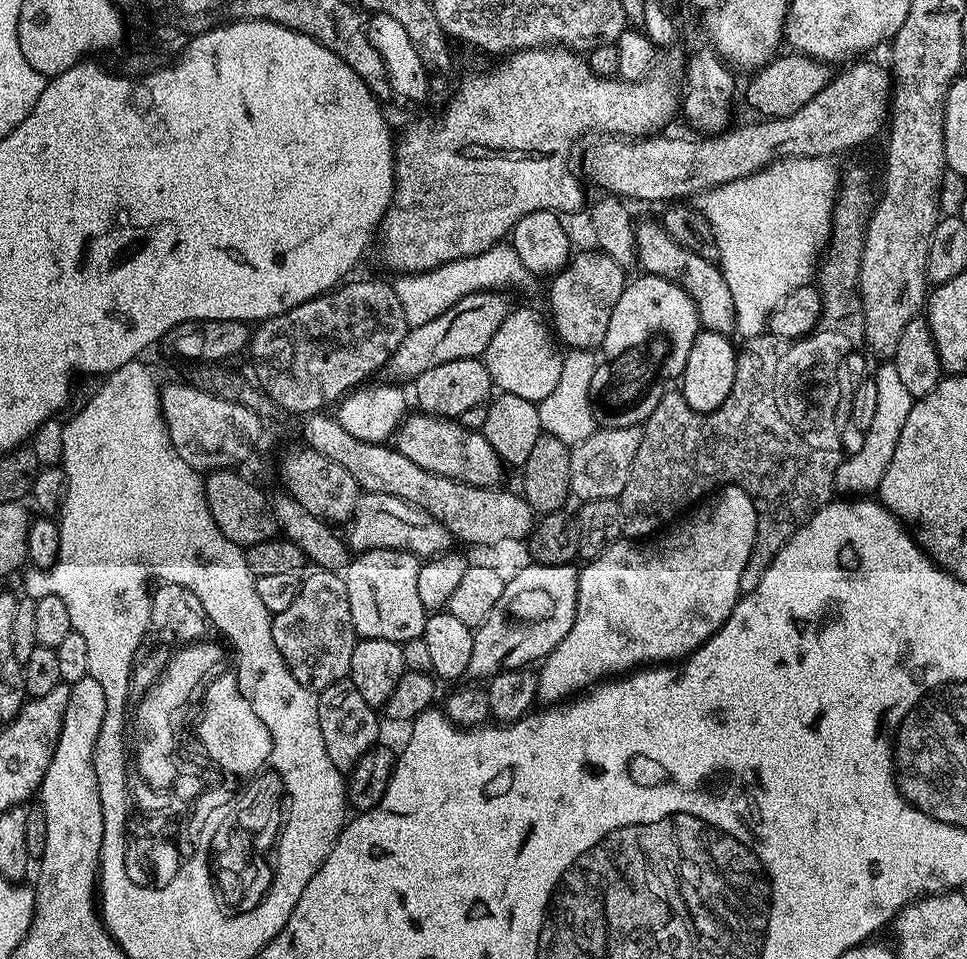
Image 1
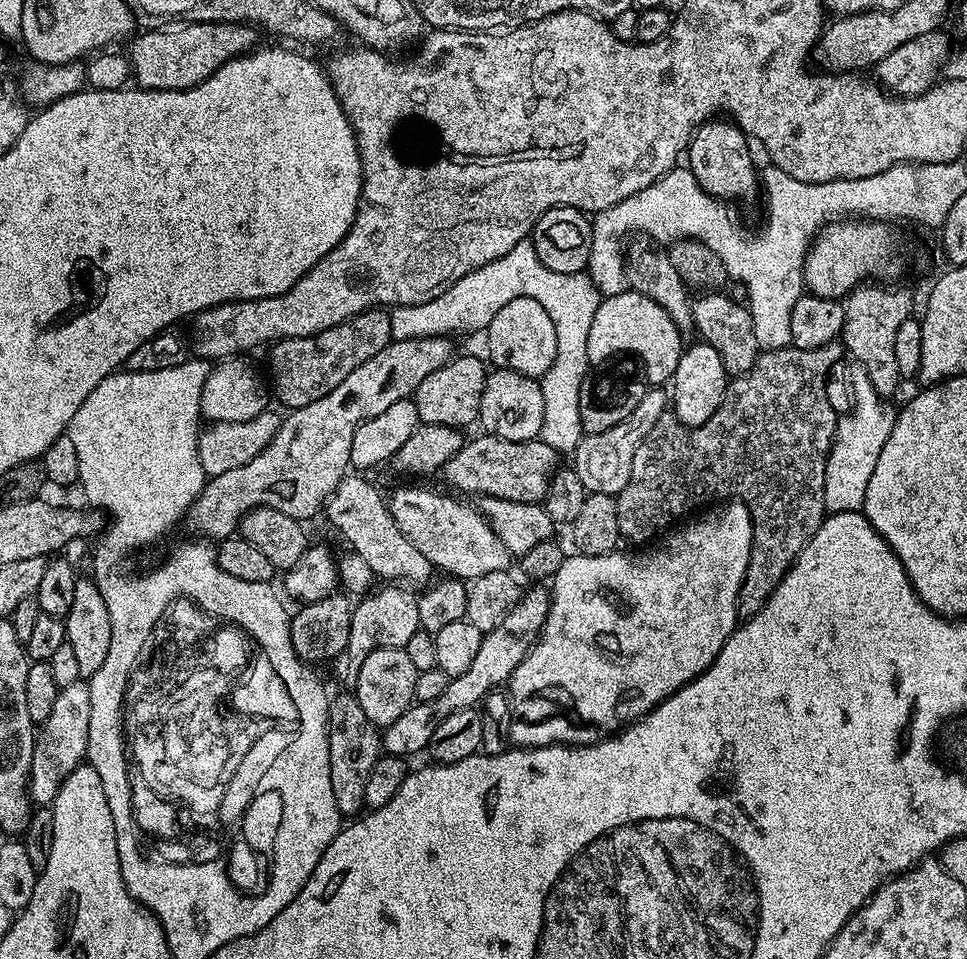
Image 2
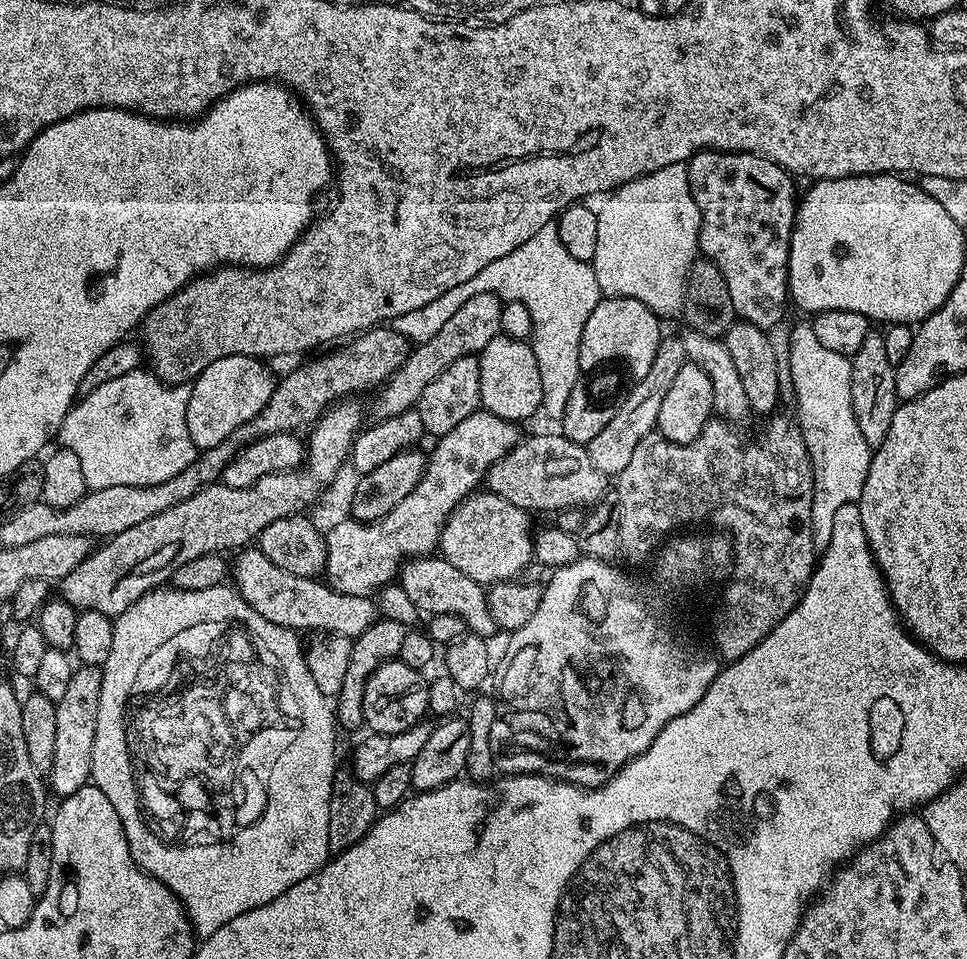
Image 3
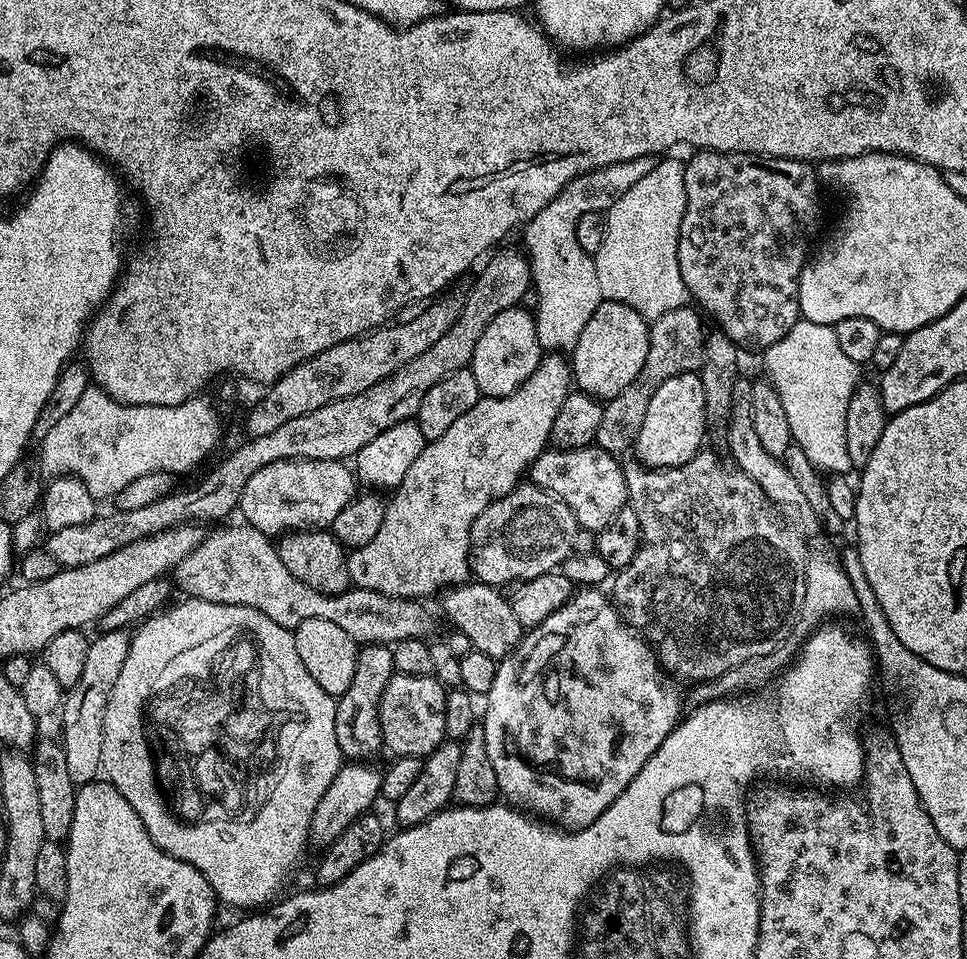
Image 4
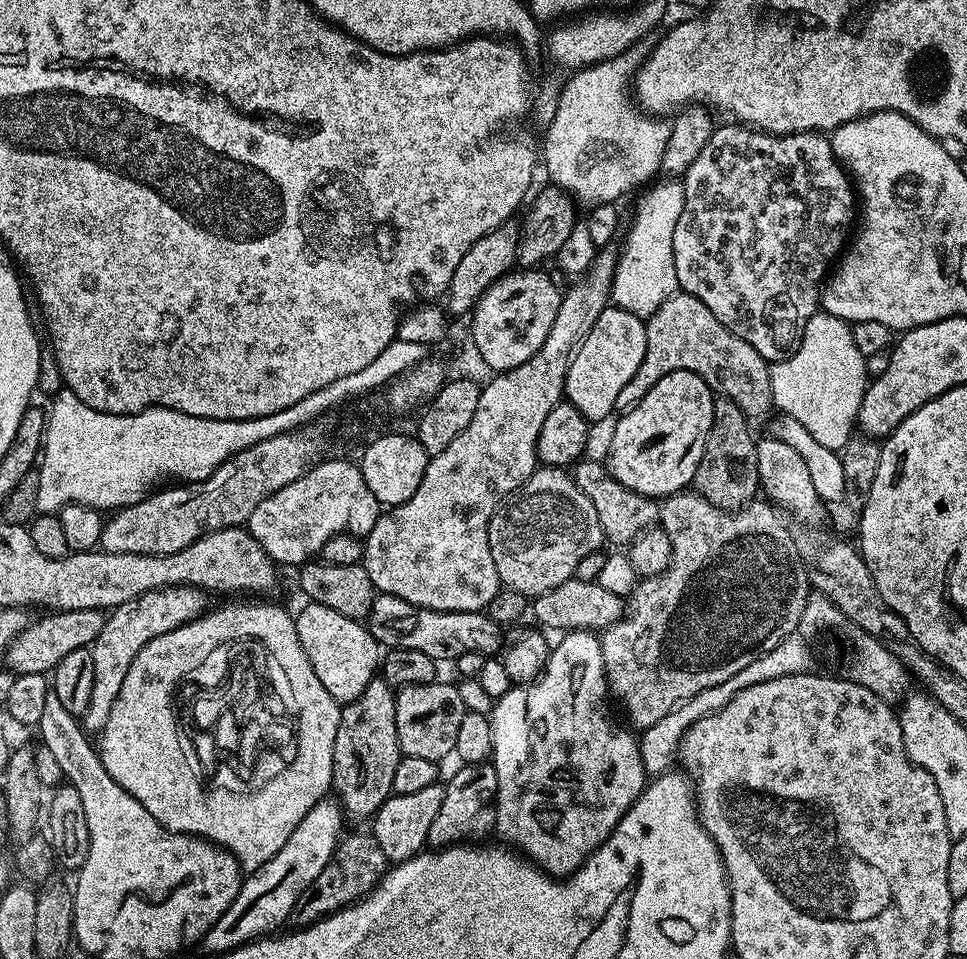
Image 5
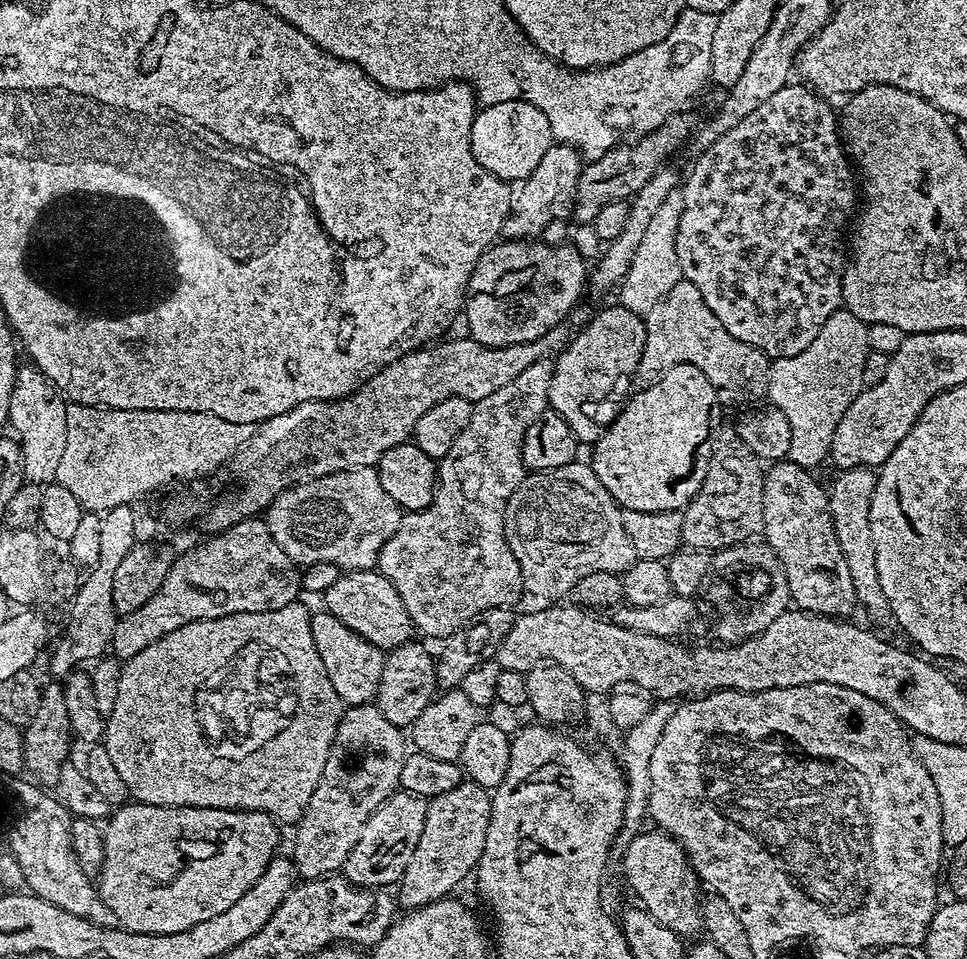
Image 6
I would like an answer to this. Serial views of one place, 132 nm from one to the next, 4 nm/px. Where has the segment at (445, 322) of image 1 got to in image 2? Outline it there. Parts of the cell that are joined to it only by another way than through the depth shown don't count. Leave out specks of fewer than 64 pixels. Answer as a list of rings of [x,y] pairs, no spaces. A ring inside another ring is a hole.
[[[444,336],[393,340],[378,350],[374,358],[366,358],[358,370],[350,370],[350,374],[346,374],[346,378],[338,382],[330,394],[318,398],[318,402],[310,402],[310,406],[291,409],[288,416],[281,419],[278,434],[274,434],[274,438],[257,456],[242,466],[234,466],[234,470],[226,470],[226,474],[211,477],[205,483],[188,510],[186,524],[196,532],[205,532],[209,541],[219,542],[233,535],[240,527],[240,519],[255,508],[282,510],[282,514],[290,514],[290,518],[308,522],[319,508],[321,511],[327,505],[333,490],[349,475],[350,444],[354,442],[354,430],[358,430],[362,421],[374,418],[374,414],[382,414],[382,410],[394,406],[394,402],[415,397],[418,386],[422,386],[427,374],[432,374],[453,359],[452,342]]]

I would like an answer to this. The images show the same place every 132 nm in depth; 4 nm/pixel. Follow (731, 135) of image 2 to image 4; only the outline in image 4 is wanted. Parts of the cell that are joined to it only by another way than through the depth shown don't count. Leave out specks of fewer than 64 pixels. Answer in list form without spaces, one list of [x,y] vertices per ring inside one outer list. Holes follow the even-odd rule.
[[[700,150],[692,161],[684,164],[686,182],[686,214],[682,214],[680,241],[678,242],[678,270],[682,270],[682,282],[686,282],[688,295],[705,313],[709,312],[717,320],[719,327],[737,346],[763,350],[774,346],[789,332],[796,321],[801,319],[798,302],[798,278],[802,274],[809,255],[808,243],[820,228],[820,192],[822,185],[816,175],[815,167],[802,160],[787,160],[777,156],[757,156],[751,152],[709,152]]]

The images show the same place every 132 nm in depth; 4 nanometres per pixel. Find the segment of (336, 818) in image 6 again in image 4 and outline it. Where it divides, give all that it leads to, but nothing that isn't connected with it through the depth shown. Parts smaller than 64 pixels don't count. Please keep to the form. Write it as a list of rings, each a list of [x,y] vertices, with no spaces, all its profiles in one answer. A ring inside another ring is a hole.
[[[365,644],[357,654],[353,678],[346,692],[336,700],[336,717],[334,718],[334,734],[338,734],[338,746],[341,757],[352,762],[368,762],[382,752],[384,739],[380,729],[378,710],[382,702],[382,690],[386,690],[386,682],[396,672],[394,654],[387,644]]]

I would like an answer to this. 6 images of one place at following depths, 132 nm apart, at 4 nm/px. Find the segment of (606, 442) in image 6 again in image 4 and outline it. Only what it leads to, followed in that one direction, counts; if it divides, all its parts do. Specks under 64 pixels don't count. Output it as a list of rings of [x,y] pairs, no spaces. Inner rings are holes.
[[[696,372],[678,374],[662,382],[650,398],[650,407],[646,409],[646,419],[638,430],[634,445],[635,459],[645,468],[673,468],[682,462],[690,462],[701,451],[704,440],[704,428],[708,424],[706,414],[706,394]]]

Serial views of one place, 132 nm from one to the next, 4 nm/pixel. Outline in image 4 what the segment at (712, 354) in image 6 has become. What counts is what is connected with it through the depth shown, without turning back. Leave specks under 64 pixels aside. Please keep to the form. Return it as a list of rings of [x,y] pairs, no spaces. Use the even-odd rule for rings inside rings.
[[[685,306],[678,310],[670,310],[670,314],[662,314],[662,318],[651,321],[646,362],[638,378],[634,378],[634,382],[630,382],[626,390],[622,390],[604,404],[602,422],[598,426],[598,434],[594,441],[595,447],[613,454],[621,454],[620,452],[626,451],[627,448],[629,451],[638,438],[638,430],[642,421],[646,419],[646,409],[650,407],[650,398],[654,398],[656,387],[678,374],[696,372],[703,364],[706,327],[704,328],[699,315],[701,316],[701,313],[695,307]]]

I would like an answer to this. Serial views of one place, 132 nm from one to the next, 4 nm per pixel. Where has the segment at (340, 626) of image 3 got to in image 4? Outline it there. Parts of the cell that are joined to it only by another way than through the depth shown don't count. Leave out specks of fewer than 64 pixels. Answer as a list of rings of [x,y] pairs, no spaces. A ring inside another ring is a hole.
[[[239,522],[233,528],[220,526],[217,532],[209,531],[204,541],[198,547],[186,554],[182,562],[174,569],[174,584],[189,597],[198,600],[209,600],[219,604],[233,604],[234,606],[250,606],[266,618],[278,622],[278,626],[295,630],[304,619],[322,618],[342,626],[350,638],[356,641],[357,645],[365,644],[387,644],[389,646],[402,642],[406,638],[419,640],[427,637],[428,631],[432,628],[432,616],[423,608],[421,601],[416,598],[405,598],[403,596],[387,596],[374,590],[365,588],[349,587],[347,592],[337,596],[327,596],[318,590],[310,590],[306,582],[298,582],[290,570],[282,562],[277,545],[258,529],[247,522]]]

